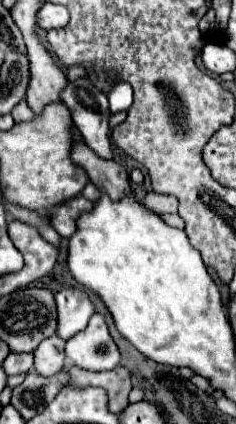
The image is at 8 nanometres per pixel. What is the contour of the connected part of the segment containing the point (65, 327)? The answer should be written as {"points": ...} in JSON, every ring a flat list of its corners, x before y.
{"points":[[68,287,56,293,58,305,58,331,62,339,70,339,74,333,82,331,90,317,94,315,94,303,82,287]]}

